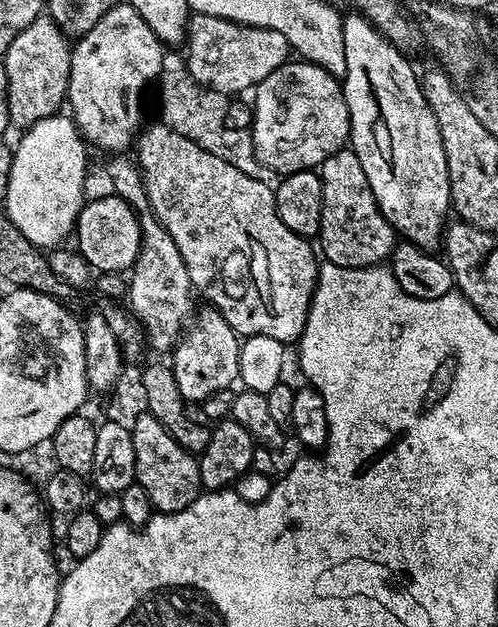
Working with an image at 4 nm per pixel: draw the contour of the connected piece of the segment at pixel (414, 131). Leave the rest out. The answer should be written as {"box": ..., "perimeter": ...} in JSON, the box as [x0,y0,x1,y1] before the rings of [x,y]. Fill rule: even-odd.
{"box":[341,16,452,251],"perimeter":[[[363,16],[355,17],[347,17],[342,24],[346,73],[341,83],[350,113],[349,145],[360,160],[360,168],[364,168],[364,176],[368,176],[368,184],[372,188],[372,196],[376,196],[380,212],[389,220],[395,231],[405,241],[414,242],[423,250],[437,251],[448,225],[446,213],[449,215],[452,207],[448,164],[436,116],[424,96],[419,75],[416,70],[414,74],[413,68],[410,67],[411,59],[393,46],[369,19]]]}

